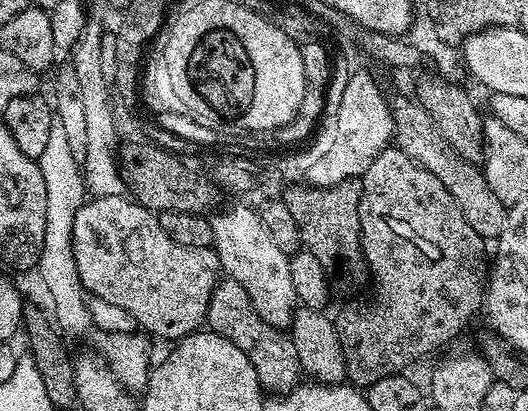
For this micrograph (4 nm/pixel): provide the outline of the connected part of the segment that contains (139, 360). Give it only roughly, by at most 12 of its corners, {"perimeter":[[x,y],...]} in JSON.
{"perimeter":[[76,259],[37,271],[56,326],[89,335],[130,391],[146,390],[153,361],[139,331],[94,329]]}

